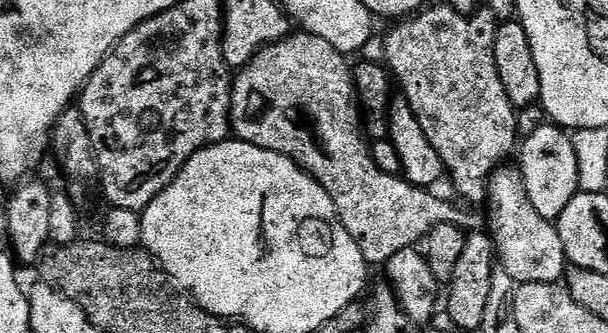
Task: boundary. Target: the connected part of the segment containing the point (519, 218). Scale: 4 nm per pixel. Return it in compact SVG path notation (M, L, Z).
M521 182L494 183L488 187L488 203L490 199L490 235L493 250L496 252L496 259L502 262L506 275L515 279L518 285L554 285L554 282L568 270L566 254L562 248L562 242L558 236L558 228L553 222L536 213L532 209L532 203L528 201L527 193Z

